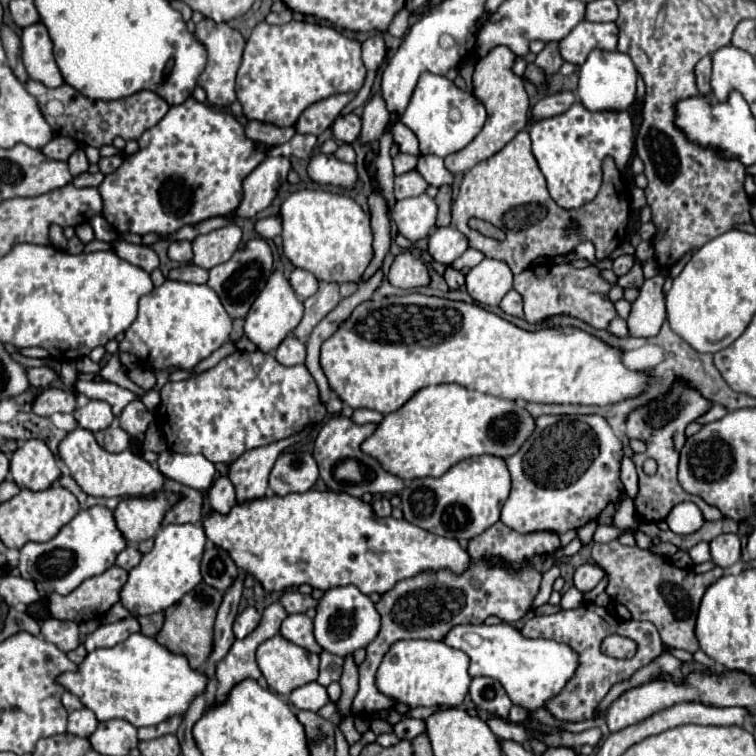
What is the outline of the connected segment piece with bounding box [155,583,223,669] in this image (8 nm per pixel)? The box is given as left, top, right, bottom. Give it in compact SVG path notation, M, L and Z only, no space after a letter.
M201 583L197 589L189 591L189 595L185 595L181 599L181 603L175 603L173 607L169 607L169 611L165 611L163 629L155 635L155 641L161 643L163 647L167 647L171 653L187 657L189 665L193 669L199 669L211 653L213 623L215 623L215 615L217 615L217 609L219 609L221 601L223 601L221 591Z

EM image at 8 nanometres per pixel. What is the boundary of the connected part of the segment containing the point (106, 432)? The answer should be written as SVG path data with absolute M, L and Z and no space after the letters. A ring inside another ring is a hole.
M117 423L109 425L103 431L97 431L95 439L109 453L121 453L121 451L125 451L129 447L129 435Z

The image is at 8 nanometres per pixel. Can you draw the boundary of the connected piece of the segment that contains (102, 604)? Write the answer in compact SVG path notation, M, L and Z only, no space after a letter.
M113 565L105 573L85 579L73 593L49 597L51 617L83 623L101 617L111 605L119 601L119 591L127 579L127 571Z

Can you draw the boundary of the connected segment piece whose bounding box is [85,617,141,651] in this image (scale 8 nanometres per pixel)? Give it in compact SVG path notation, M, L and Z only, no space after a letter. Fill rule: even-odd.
M125 617L117 623L109 623L109 625L101 625L95 633L87 635L85 639L85 647L87 651L99 649L99 647L113 647L121 641L125 641L131 633L139 633L139 621L135 617Z

